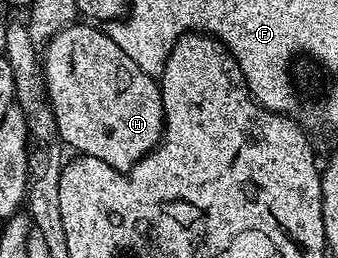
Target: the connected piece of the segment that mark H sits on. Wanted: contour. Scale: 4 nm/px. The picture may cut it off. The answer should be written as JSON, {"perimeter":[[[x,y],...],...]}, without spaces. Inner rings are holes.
{"perimeter":[[[80,23],[69,24],[57,35],[53,35],[41,53],[41,66],[45,80],[45,95],[49,100],[50,112],[55,115],[55,132],[58,140],[63,140],[69,148],[75,149],[71,151],[74,151],[76,154],[84,157],[92,157],[93,159],[101,159],[101,163],[109,163],[109,167],[113,167],[117,171],[125,173],[127,170],[132,169],[146,153],[150,153],[163,139],[163,90],[160,82],[156,80],[156,78],[150,77],[145,71],[141,71],[140,67],[138,67],[133,60],[129,59],[124,51],[121,51],[121,49],[117,47],[117,43],[115,43],[102,28],[96,27],[91,23],[83,23],[87,25],[79,24]]]}

